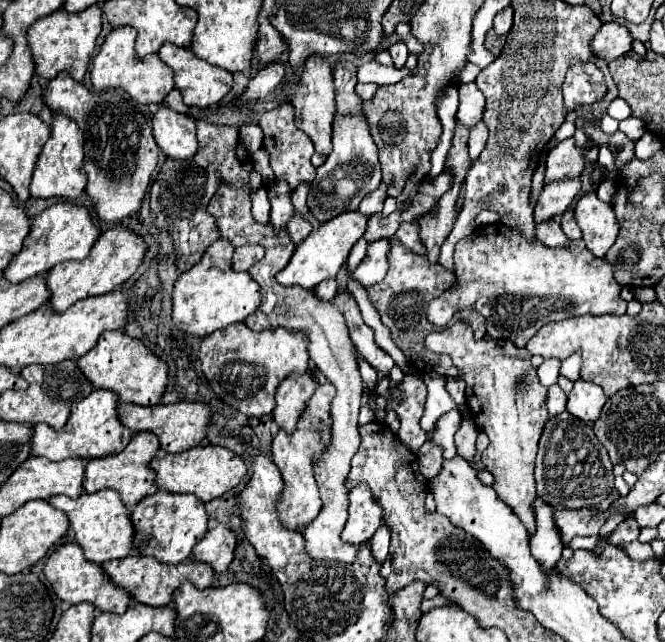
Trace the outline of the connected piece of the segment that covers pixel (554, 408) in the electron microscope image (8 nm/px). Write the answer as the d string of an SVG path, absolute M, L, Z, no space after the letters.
M558 384L550 386L548 388L548 412L550 416L556 416L560 412L564 412L564 406L566 406L566 394L562 392L562 388Z

